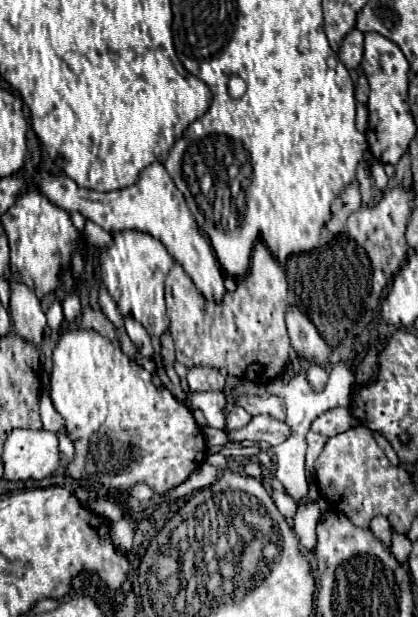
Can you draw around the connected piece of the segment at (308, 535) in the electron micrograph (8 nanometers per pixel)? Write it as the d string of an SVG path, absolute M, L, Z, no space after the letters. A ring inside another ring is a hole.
M318 499L318 503L314 505L300 507L294 517L294 533L300 539L300 545L304 551L314 549L316 545L316 525L322 509L328 509L328 505L324 499Z

